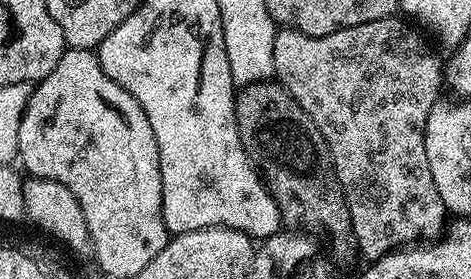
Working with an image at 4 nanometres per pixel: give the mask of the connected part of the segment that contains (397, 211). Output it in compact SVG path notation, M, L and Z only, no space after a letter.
M397 16L376 19L376 23L360 23L360 27L348 27L323 37L279 28L272 47L278 84L300 103L308 119L324 135L346 196L359 254L366 256L367 262L378 261L395 249L429 243L441 237L448 224L448 210L444 199L440 199L440 191L436 191L436 183L432 183L428 151L424 147L428 115L439 104L438 91L444 87L444 61L430 50L429 43L413 24L398 20Z

